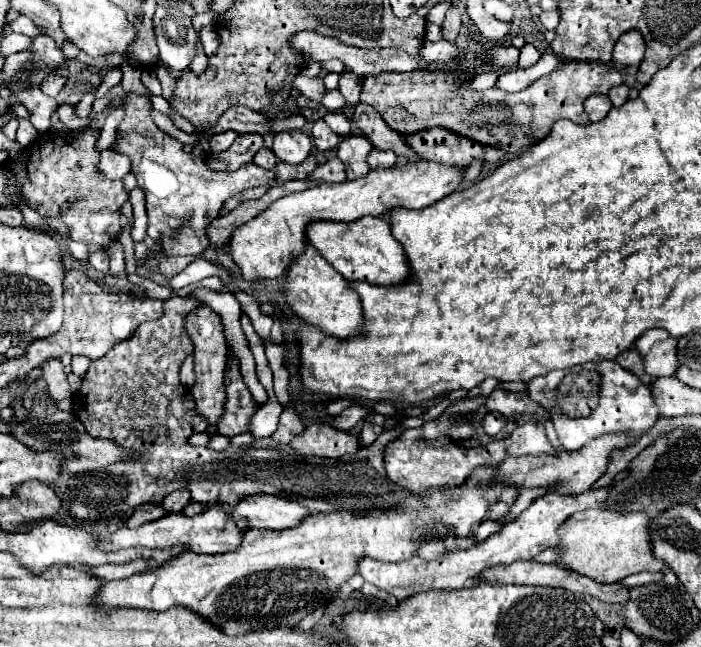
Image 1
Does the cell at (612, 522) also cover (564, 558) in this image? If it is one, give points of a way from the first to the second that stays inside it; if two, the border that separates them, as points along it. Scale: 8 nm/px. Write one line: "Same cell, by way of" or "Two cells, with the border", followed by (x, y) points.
Same cell, by way of (590, 541)

